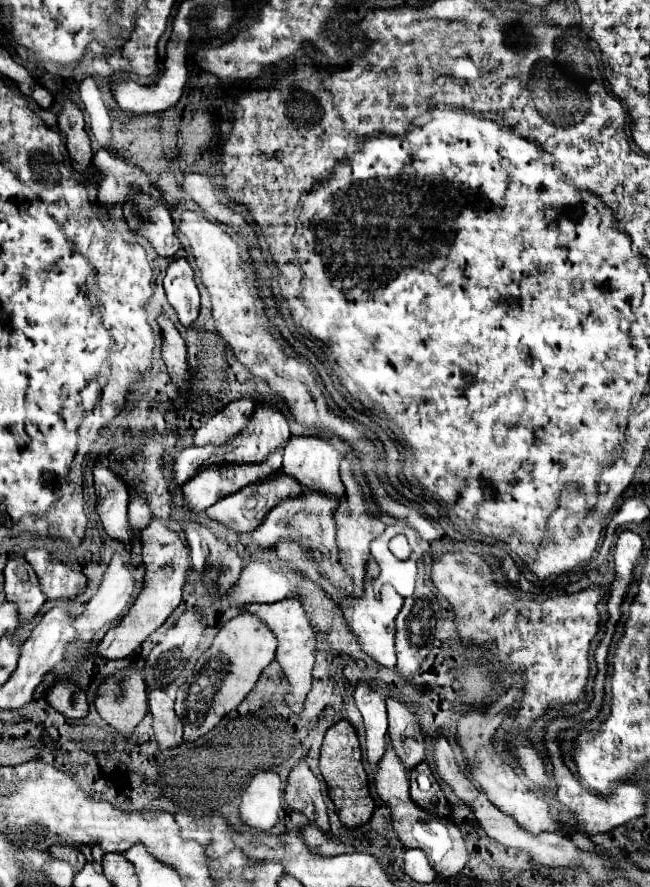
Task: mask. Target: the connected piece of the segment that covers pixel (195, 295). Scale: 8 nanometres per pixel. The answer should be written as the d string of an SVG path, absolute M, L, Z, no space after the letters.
M179 258L169 264L167 276L163 280L165 294L169 304L175 308L179 322L185 328L191 328L199 314L199 290L195 284L195 274L191 264L185 258Z

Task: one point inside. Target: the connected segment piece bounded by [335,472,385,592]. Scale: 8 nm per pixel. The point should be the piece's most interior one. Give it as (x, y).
(356, 528)

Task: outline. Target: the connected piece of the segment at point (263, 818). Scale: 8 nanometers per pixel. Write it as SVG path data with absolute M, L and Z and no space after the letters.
M273 772L257 774L245 788L239 804L239 818L243 826L267 832L279 820L281 810L281 780Z

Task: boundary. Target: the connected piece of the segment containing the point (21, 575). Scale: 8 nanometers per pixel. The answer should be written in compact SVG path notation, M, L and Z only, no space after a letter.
M21 556L11 558L7 562L5 598L7 602L17 604L17 614L21 624L31 622L45 602L45 596L37 584L37 578L33 576L33 568L29 568L29 564Z

